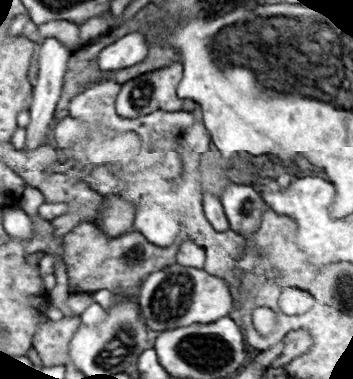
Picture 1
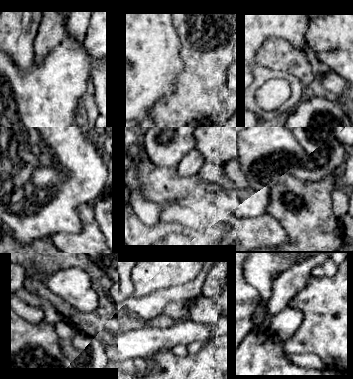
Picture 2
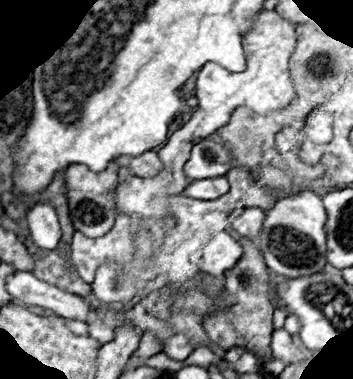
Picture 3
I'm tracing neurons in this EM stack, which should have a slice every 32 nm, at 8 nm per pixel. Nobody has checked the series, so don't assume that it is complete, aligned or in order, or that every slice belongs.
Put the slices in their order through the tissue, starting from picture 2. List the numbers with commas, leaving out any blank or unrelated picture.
2, 1, 3

